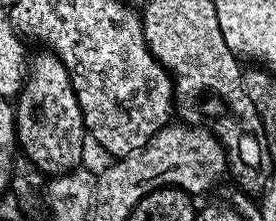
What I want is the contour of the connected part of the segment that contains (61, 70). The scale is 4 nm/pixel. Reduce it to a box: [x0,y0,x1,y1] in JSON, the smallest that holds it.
[16,49,88,177]

